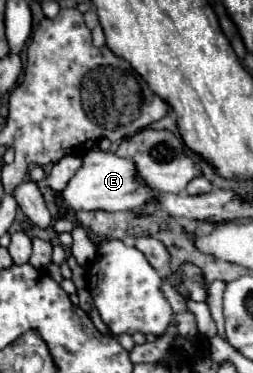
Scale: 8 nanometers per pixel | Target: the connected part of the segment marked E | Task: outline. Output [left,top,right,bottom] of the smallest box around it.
[55,149,155,211]

